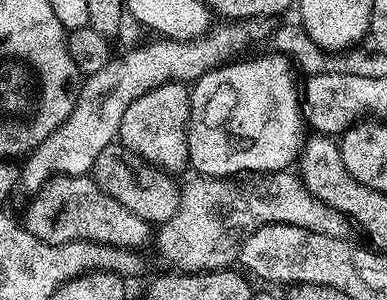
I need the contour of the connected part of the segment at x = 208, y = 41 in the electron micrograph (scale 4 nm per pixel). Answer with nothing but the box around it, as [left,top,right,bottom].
[35,18,261,172]

